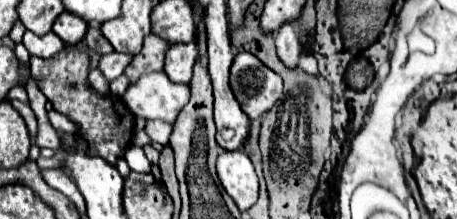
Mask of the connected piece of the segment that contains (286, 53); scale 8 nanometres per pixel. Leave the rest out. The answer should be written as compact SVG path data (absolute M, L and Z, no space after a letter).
M290 22L280 26L280 30L276 30L276 34L274 34L274 40L276 40L276 50L278 50L280 60L286 66L294 68L298 64L298 56L302 52L302 46L300 46L300 40L298 40L294 26Z

